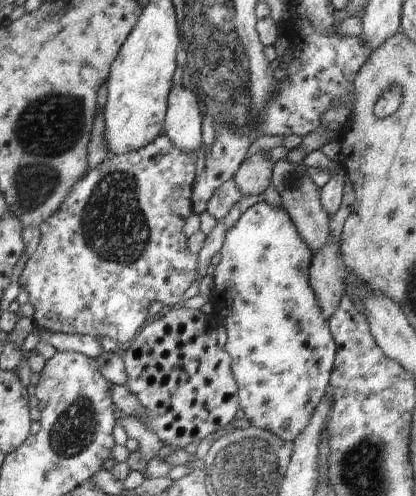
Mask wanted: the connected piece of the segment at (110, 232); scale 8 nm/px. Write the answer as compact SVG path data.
M162 132L148 146L126 153L114 155L103 160L93 169L89 169L82 178L78 179L70 189L67 197L61 202L59 209L51 214L42 224L39 224L40 240L37 249L30 255L18 279L21 290L28 292L28 302L34 308L34 326L42 331L66 333L67 335L90 335L100 339L106 336L117 344L133 340L149 318L148 307L152 302L162 302L166 308L178 307L185 301L184 292L190 288L197 278L199 256L192 254L187 247L187 236L183 233L185 220L193 213L192 187L195 181L196 160L198 152L187 153L180 150L172 139Z

